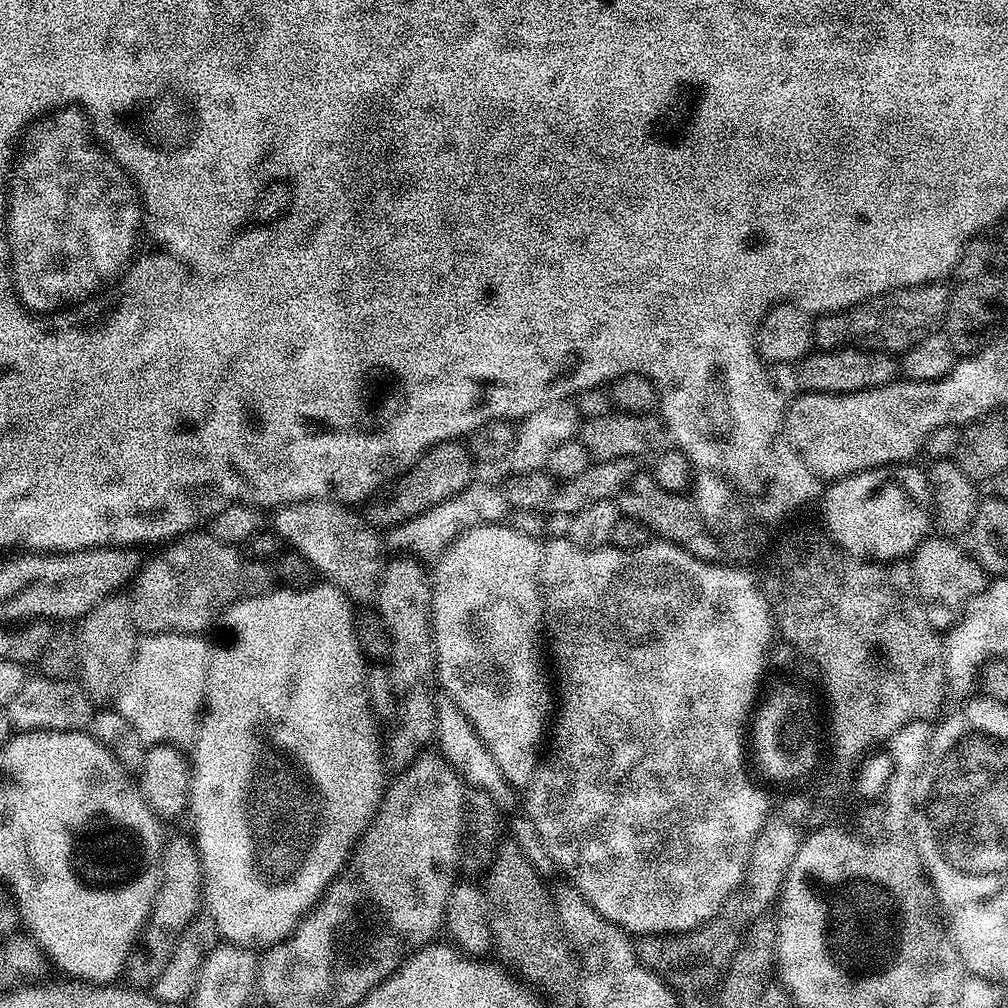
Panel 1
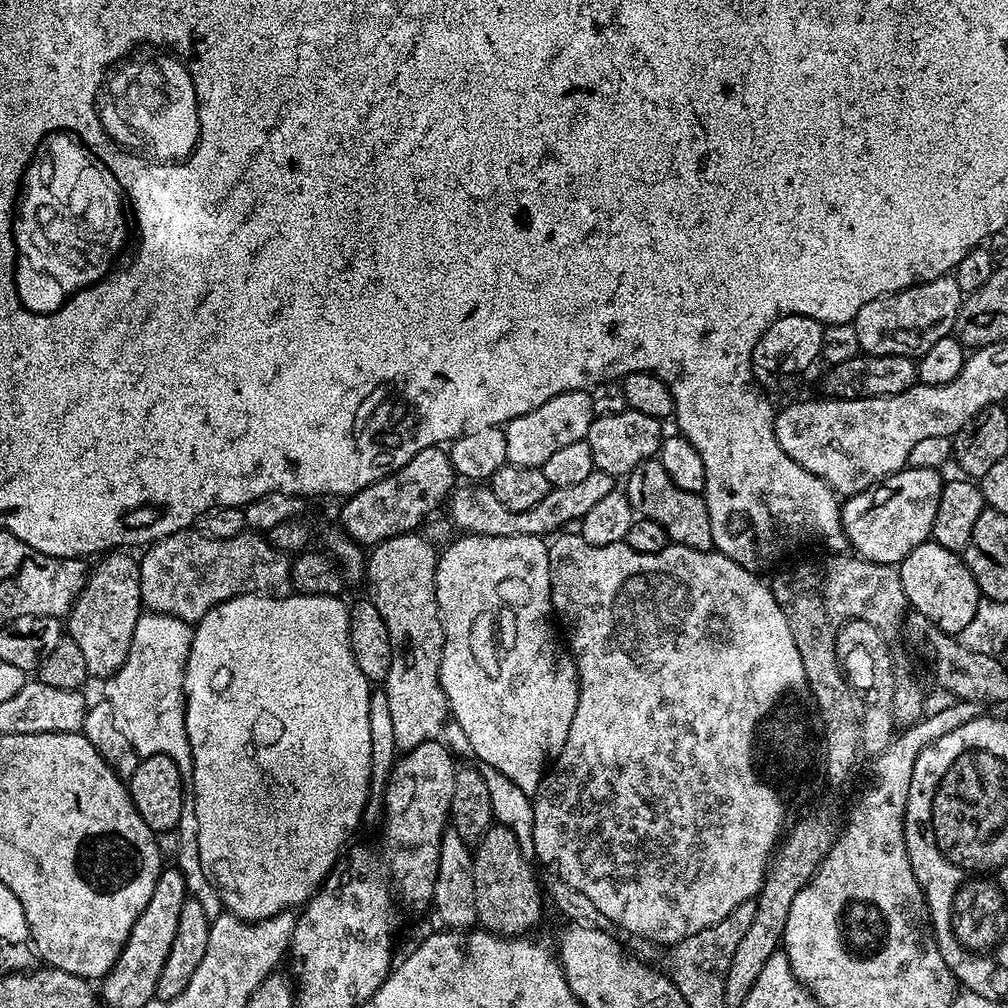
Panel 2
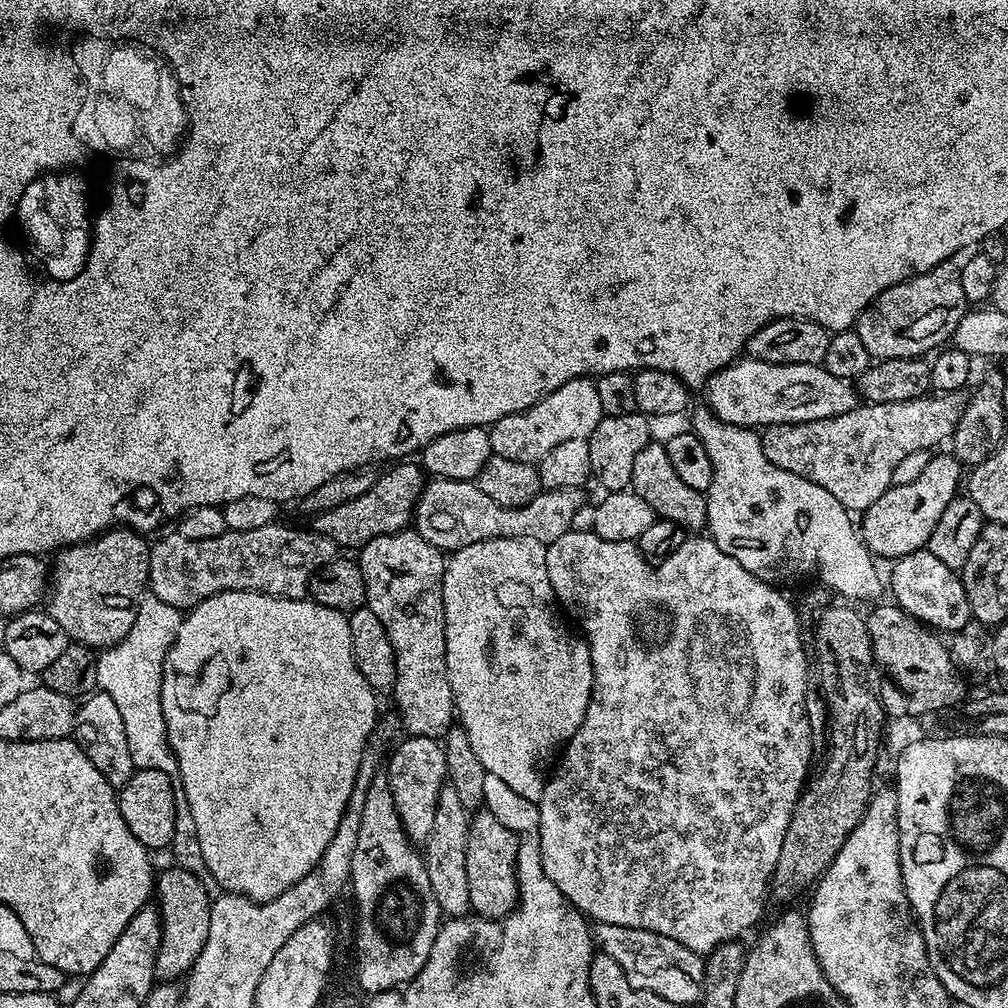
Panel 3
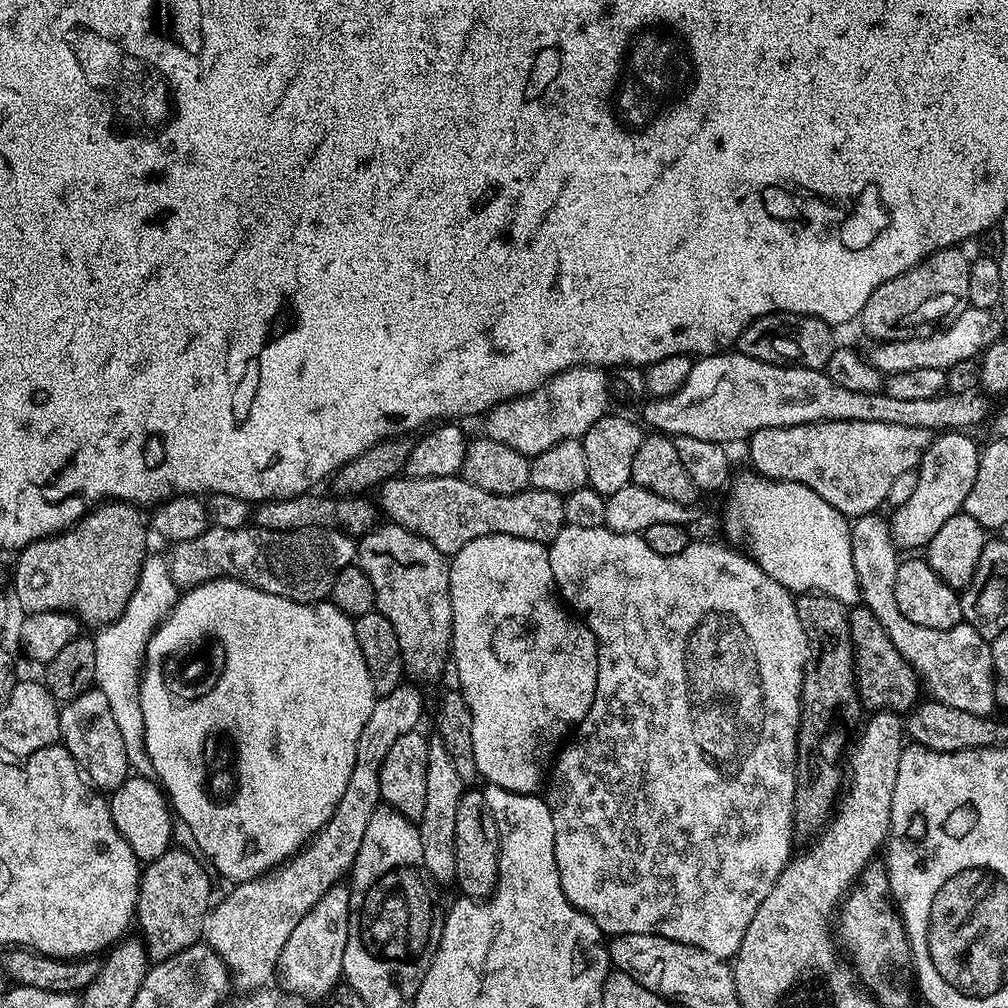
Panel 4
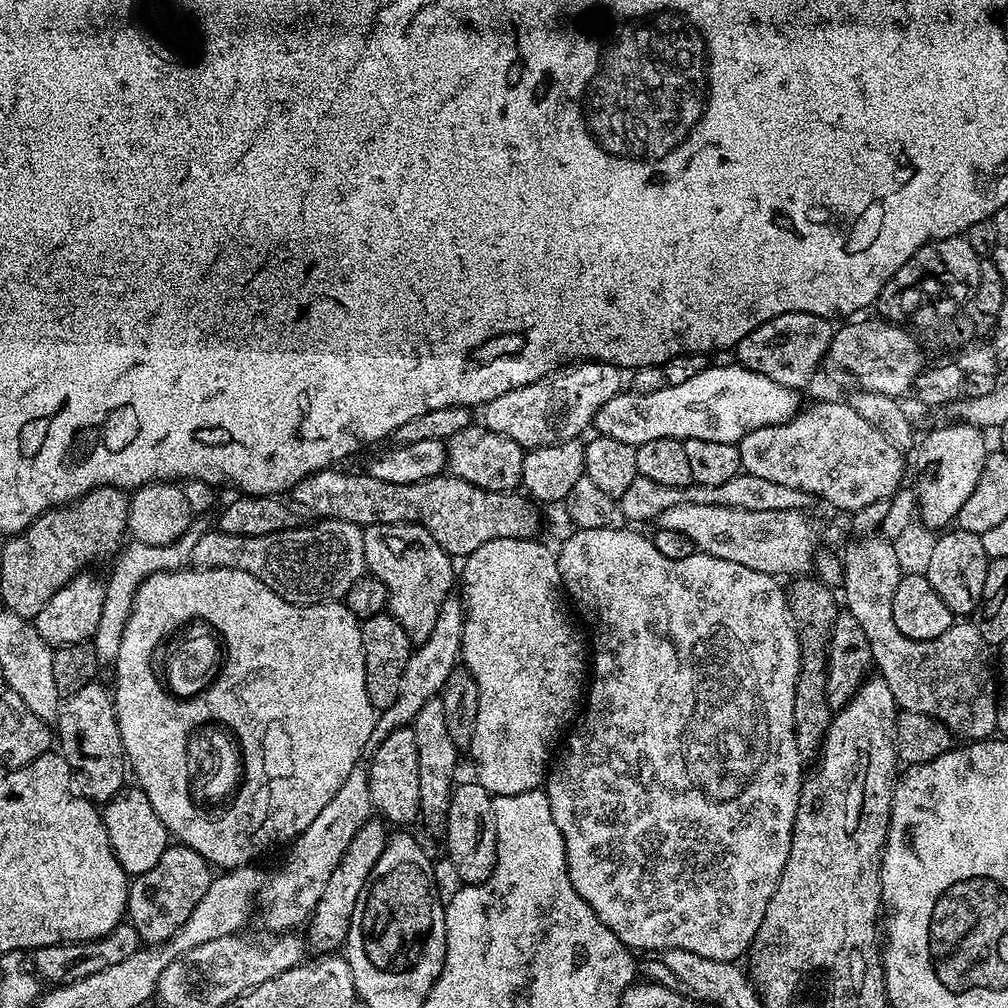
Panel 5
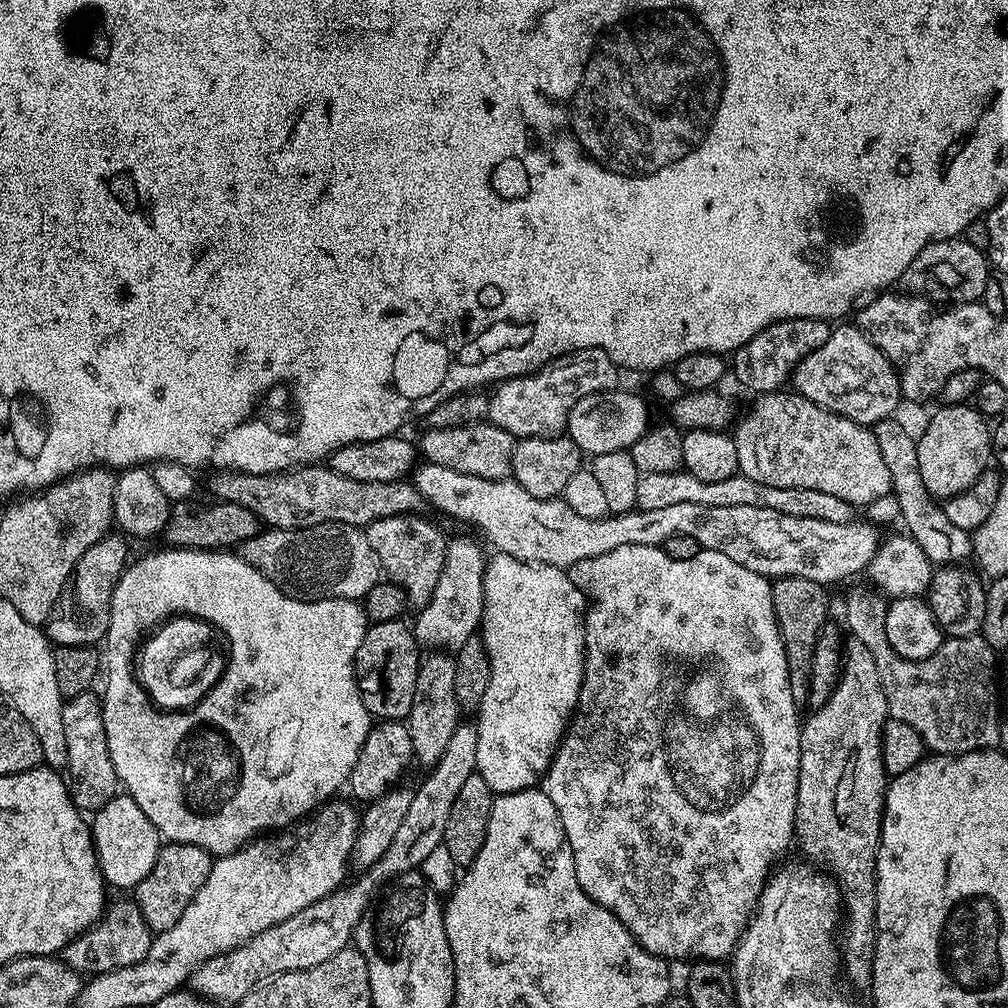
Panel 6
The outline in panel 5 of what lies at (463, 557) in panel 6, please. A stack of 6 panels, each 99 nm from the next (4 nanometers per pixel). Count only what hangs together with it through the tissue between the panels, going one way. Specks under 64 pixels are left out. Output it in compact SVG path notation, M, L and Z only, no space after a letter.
M449 598L442 602L442 610L438 610L438 622L434 622L430 638L426 638L406 662L406 670L402 670L402 686L398 686L398 698L394 698L394 702L390 702L390 706L377 715L376 725L368 739L369 749L375 750L394 730L409 727L418 710L422 710L428 700L437 699L444 691L446 678L450 678L458 666L464 629L464 606L459 599L455 599Z

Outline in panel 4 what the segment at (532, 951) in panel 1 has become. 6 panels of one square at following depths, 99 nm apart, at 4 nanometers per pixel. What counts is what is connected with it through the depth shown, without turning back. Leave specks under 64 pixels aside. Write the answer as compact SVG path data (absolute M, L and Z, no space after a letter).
M465 791L458 802L458 819L454 825L456 835L456 867L455 887L460 887L469 900L482 900L492 895L496 889L498 870L500 869L500 831L494 822L494 814L490 806L486 806L483 791Z

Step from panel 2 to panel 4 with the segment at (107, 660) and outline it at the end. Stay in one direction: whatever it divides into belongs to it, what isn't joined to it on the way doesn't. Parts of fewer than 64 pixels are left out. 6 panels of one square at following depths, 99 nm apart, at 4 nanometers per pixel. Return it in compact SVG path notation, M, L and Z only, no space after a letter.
M126 500L97 504L66 531L19 549L17 556L20 557L17 558L16 569L12 572L12 588L16 591L17 602L25 608L23 611L28 614L71 612L84 626L113 624L126 610L126 602L130 602L130 594L134 594L138 586L144 558L149 551L150 532L146 527L146 516L140 512L143 511L137 505L129 504Z

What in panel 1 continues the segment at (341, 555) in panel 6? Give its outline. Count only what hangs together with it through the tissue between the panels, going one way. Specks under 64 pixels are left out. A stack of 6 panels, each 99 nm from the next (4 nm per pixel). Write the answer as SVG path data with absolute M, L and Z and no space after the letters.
M193 530L160 550L130 585L132 617L141 633L204 634L231 604L273 591L274 572L265 561L252 560L239 547L218 542L207 531Z

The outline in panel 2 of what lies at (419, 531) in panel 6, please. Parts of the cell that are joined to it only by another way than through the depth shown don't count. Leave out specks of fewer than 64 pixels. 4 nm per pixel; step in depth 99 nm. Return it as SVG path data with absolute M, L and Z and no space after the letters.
M415 531L383 540L371 549L366 560L366 581L368 580L367 599L378 606L386 630L390 630L392 661L390 674L382 682L386 698L390 702L390 718L394 725L394 742L401 753L422 746L422 742L440 740L444 726L449 721L448 699L440 688L440 655L444 649L444 627L440 621L440 607L436 597L437 549L432 549L428 540L423 540Z

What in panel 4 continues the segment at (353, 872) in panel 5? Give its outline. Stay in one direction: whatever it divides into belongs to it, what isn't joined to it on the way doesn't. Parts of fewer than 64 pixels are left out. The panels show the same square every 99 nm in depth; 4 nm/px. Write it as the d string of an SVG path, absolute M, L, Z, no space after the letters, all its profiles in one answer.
M347 883L334 885L310 906L310 910L306 910L306 918L294 926L290 938L286 938L286 946L282 946L278 965L278 980L281 980L283 991L311 1002L319 996L327 997L341 983L344 975L342 958L346 954L346 938L350 938L351 893Z

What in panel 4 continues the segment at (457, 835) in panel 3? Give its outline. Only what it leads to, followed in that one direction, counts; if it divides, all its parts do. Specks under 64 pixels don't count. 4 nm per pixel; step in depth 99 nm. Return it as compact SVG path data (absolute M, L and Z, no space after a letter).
M439 738L429 739L426 754L426 810L422 810L422 818L418 821L422 838L422 859L426 861L426 870L432 875L437 885L451 885L456 878L456 835L454 825L458 819L458 802L466 791L466 782L458 778L458 770L446 754L446 746Z

